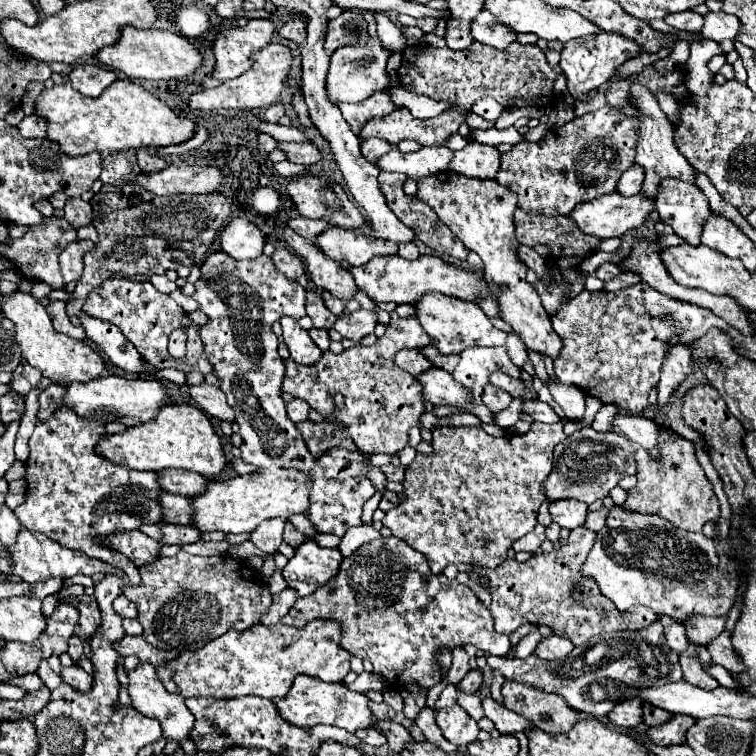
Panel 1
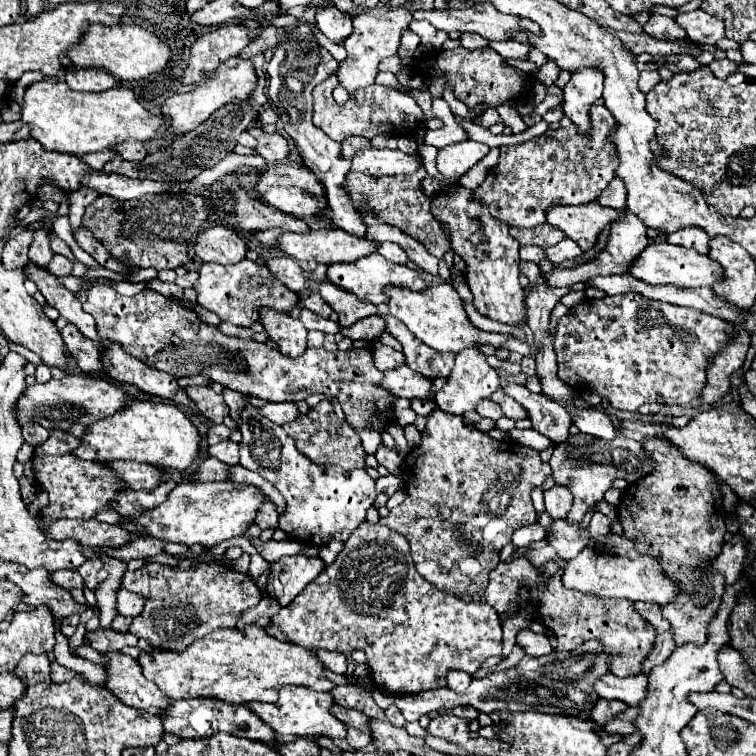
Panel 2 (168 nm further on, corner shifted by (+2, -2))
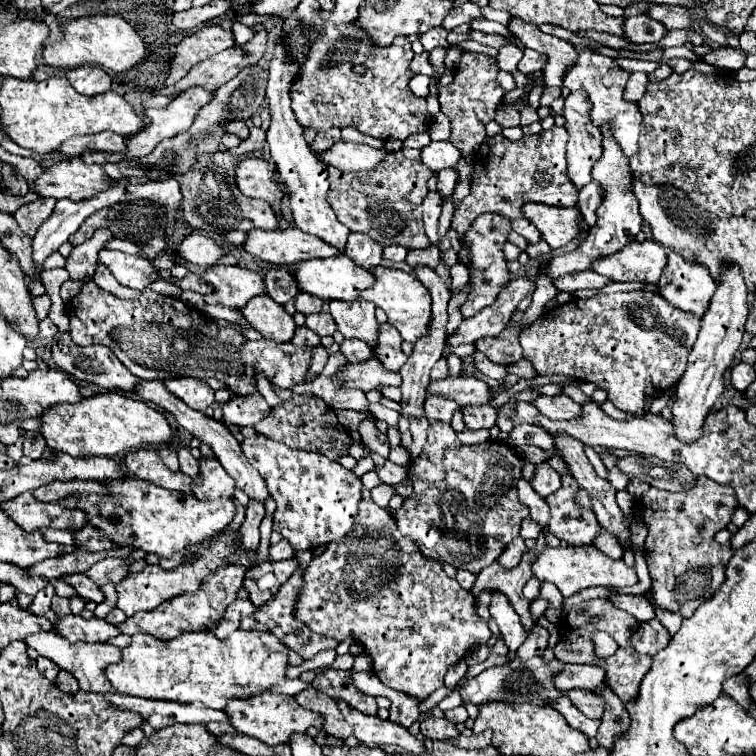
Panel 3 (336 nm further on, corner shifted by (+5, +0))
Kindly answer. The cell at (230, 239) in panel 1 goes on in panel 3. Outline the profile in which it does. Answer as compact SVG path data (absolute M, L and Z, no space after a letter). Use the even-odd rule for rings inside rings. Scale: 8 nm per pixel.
M191 233L177 247L177 253L187 263L209 267L209 265L217 265L219 263L219 259L225 255L225 249L217 241L207 237L207 235Z

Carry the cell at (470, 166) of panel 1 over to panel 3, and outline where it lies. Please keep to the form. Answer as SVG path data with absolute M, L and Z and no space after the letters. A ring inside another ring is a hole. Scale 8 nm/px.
M445 141L445 143L429 143L427 147L421 149L421 157L423 157L423 163L437 173L445 167L455 167L463 155L453 143Z

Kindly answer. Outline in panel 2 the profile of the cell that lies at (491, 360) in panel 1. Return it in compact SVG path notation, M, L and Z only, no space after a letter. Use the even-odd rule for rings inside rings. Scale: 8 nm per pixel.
M462 349L462 353L456 353L456 365L446 385L440 389L440 393L434 395L434 403L444 413L464 415L466 411L472 411L474 405L478 405L478 401L490 397L490 393L494 393L498 387L500 387L500 379L496 371L486 363L486 357L478 349Z

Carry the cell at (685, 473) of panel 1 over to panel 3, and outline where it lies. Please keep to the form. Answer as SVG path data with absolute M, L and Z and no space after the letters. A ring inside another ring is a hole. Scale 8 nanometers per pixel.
M707 477L695 479L689 491L661 491L651 487L643 495L633 499L633 511L639 521L647 525L647 567L653 579L651 595L657 607L665 611L691 617L693 611L703 605L725 579L725 567L733 557L733 551L715 541L715 533L731 523L731 515L737 507L735 491L723 487Z

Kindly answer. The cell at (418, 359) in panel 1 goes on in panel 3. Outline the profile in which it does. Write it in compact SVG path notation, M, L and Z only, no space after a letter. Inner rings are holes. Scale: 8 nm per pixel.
M345 339L341 343L341 351L349 359L349 363L363 363L363 361L369 361L373 357L371 347L361 339Z

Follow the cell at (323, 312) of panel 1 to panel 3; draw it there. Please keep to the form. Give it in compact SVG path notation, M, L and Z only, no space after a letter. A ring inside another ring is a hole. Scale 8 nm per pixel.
M313 313L313 315L307 315L307 321L305 325L309 329L313 329L317 335L333 335L337 331L335 327L335 321L331 319L329 313Z

